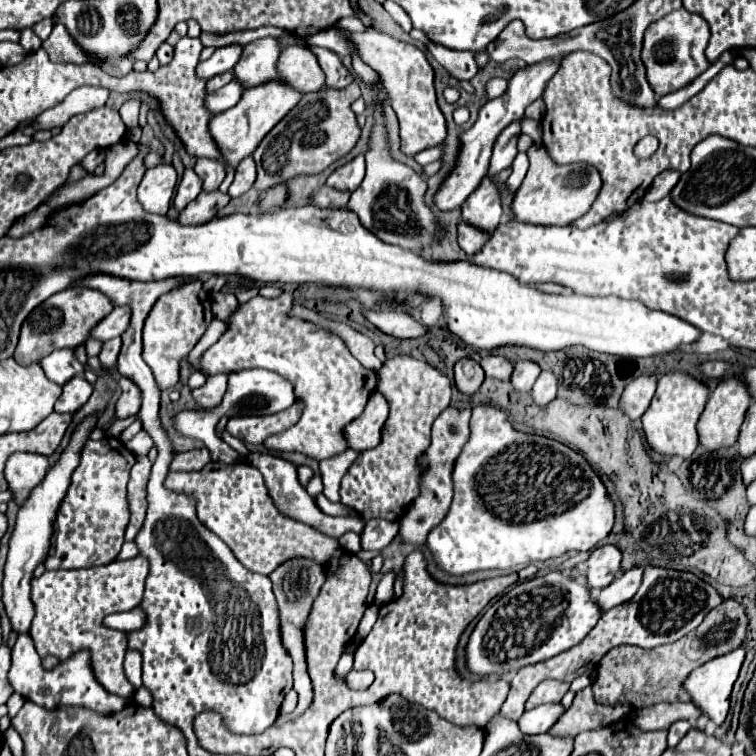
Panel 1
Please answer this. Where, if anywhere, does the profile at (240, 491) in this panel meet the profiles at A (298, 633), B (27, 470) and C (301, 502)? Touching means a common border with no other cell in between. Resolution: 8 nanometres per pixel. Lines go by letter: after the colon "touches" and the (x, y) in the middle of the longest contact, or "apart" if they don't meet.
A: touches (295, 558)
B: apart
C: touches (280, 511)

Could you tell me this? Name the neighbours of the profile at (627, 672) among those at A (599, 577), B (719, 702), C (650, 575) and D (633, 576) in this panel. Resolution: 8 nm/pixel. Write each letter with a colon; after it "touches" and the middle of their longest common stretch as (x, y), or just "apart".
A: apart
B: touches (699, 666)
C: touches (656, 646)
D: apart

